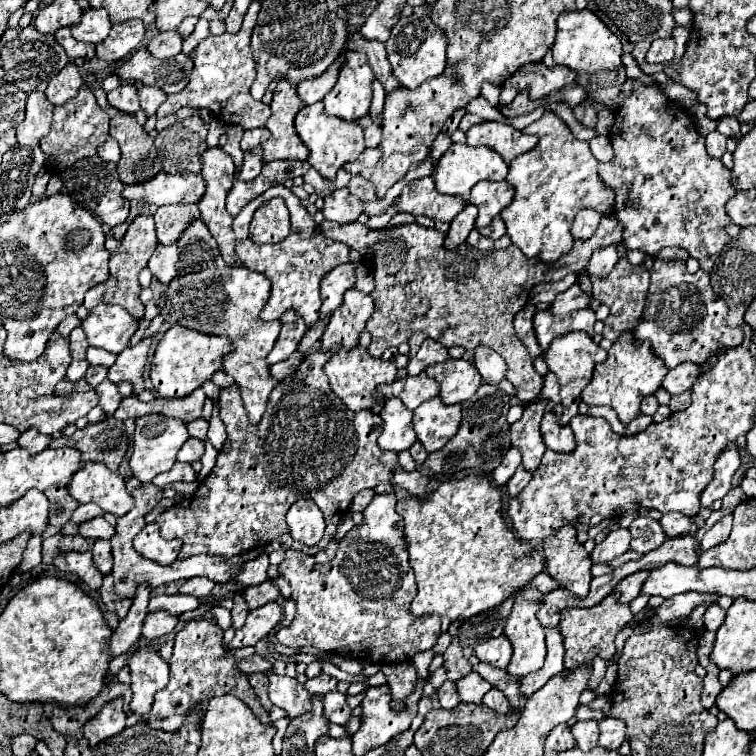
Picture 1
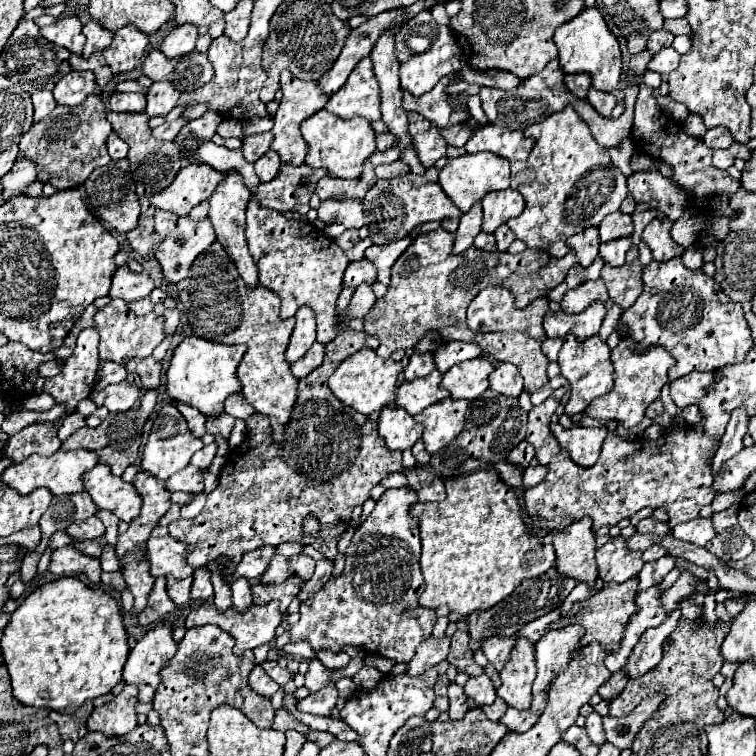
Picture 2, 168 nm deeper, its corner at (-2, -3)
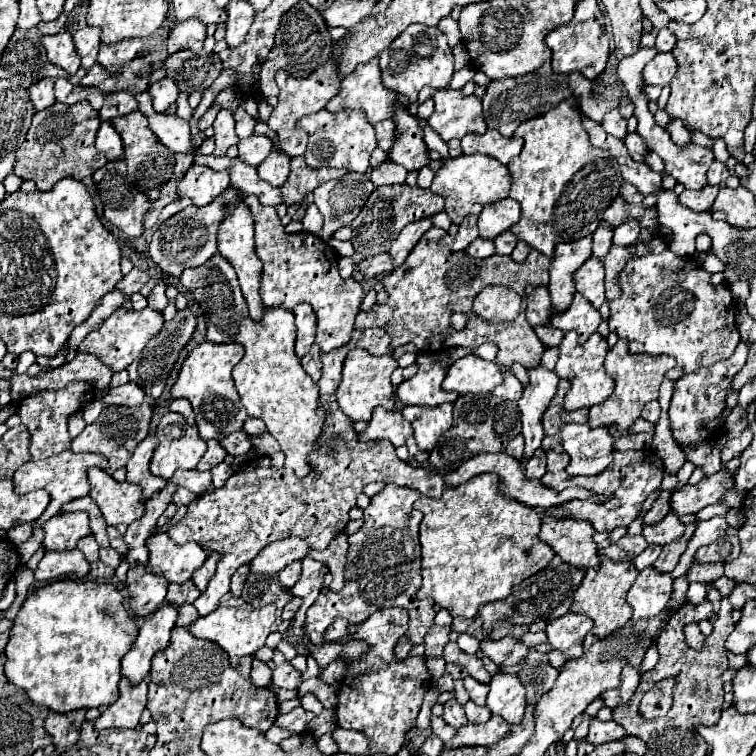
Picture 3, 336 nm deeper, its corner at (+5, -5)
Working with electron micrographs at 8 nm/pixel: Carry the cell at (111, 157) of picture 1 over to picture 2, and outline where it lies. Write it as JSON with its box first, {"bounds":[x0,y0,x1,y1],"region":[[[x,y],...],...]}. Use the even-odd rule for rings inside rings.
{"bounds":[106,133,128,159],"region":[[[110,133],[106,147],[108,147],[108,153],[112,159],[124,159],[128,155],[128,145],[116,133]]]}

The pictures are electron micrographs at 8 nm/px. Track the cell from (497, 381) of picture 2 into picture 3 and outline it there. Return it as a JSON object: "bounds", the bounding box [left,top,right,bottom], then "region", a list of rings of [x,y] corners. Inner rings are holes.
{"bounds":[493,373,523,401],"region":[[[507,373],[505,379],[503,379],[503,383],[493,389],[495,397],[499,397],[499,399],[511,399],[511,401],[517,401],[521,397],[521,393],[523,393],[523,385],[511,373]]]}

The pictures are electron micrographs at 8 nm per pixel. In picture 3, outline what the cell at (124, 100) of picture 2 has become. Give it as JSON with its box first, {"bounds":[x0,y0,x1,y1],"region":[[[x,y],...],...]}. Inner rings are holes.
{"bounds":[99,91,137,121],"region":[[[117,91],[117,93],[109,93],[105,97],[105,103],[103,103],[99,115],[103,121],[111,121],[113,117],[127,115],[135,109],[137,109],[137,99],[129,91]]]}

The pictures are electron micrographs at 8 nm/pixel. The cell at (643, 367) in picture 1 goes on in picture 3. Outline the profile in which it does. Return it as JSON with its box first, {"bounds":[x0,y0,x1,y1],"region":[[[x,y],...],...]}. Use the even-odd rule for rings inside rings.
{"bounds":[589,339,675,431],"region":[[[619,339],[619,341],[609,349],[607,359],[605,359],[605,371],[607,371],[607,375],[615,381],[615,391],[613,391],[603,403],[597,403],[597,405],[593,405],[593,407],[589,409],[589,427],[601,427],[601,425],[607,427],[607,425],[615,423],[619,431],[627,431],[627,429],[639,419],[639,415],[641,415],[645,403],[657,399],[657,395],[659,395],[659,385],[661,385],[661,381],[663,381],[663,375],[665,375],[669,369],[673,369],[673,367],[675,367],[675,359],[673,359],[673,357],[669,357],[669,355],[631,355],[629,349],[627,349],[627,343]]]}

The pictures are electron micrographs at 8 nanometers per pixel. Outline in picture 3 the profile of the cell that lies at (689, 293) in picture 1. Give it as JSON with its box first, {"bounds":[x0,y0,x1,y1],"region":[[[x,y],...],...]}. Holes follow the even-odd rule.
{"bounds":[609,237,741,381],"region":[[[655,237],[647,245],[641,245],[641,241],[637,241],[631,261],[619,275],[623,295],[621,299],[609,301],[611,307],[609,329],[617,333],[619,339],[625,339],[629,343],[631,353],[649,353],[649,355],[665,353],[675,357],[677,367],[667,371],[667,379],[671,381],[677,381],[687,373],[695,373],[701,367],[709,367],[721,359],[727,359],[741,343],[741,335],[735,323],[735,305],[727,285],[711,285],[709,277],[711,273],[699,269],[695,261],[673,255],[663,239]]]}

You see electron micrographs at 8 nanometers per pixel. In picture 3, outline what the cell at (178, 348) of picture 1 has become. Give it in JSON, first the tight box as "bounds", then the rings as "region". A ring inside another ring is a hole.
{"bounds":[171,343,247,439],"region":[[[201,343],[197,345],[187,359],[183,361],[177,381],[171,387],[173,399],[187,399],[197,415],[197,427],[201,439],[221,439],[233,431],[239,431],[243,427],[243,421],[247,419],[247,411],[239,401],[239,395],[233,385],[231,371],[241,361],[243,347],[239,343]]]}

